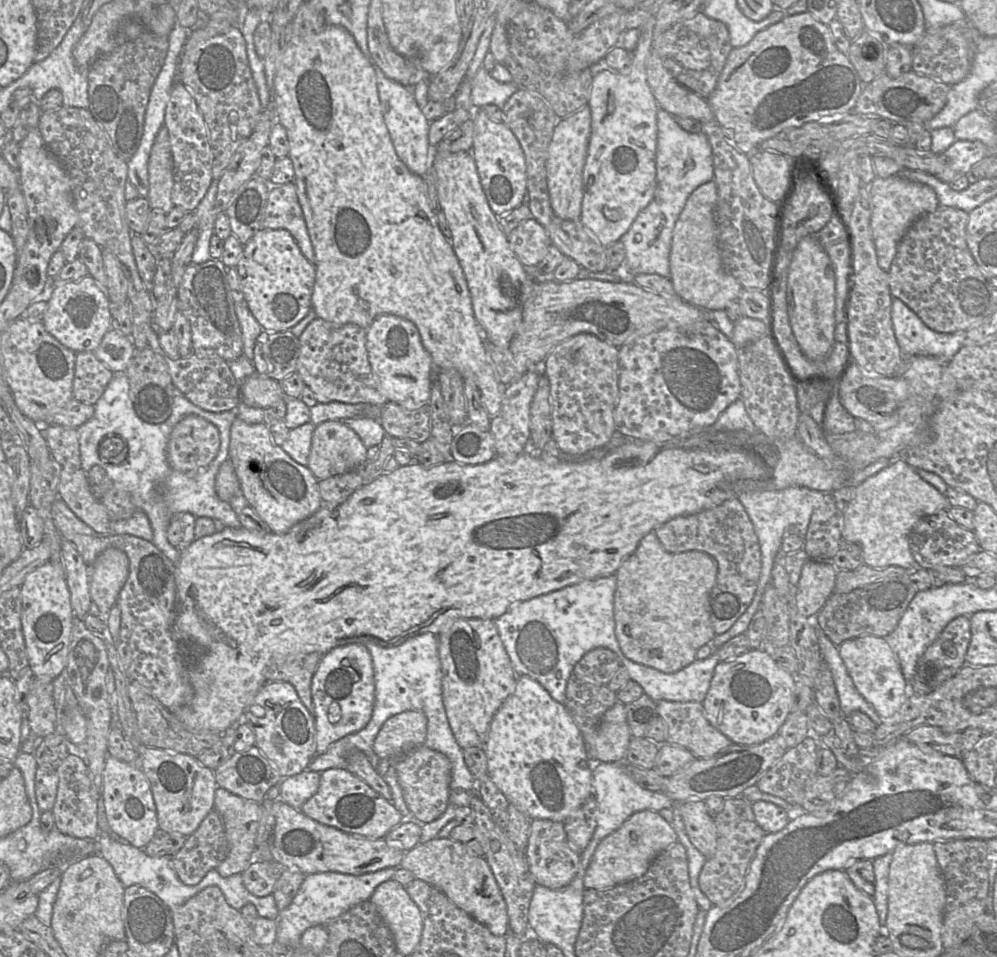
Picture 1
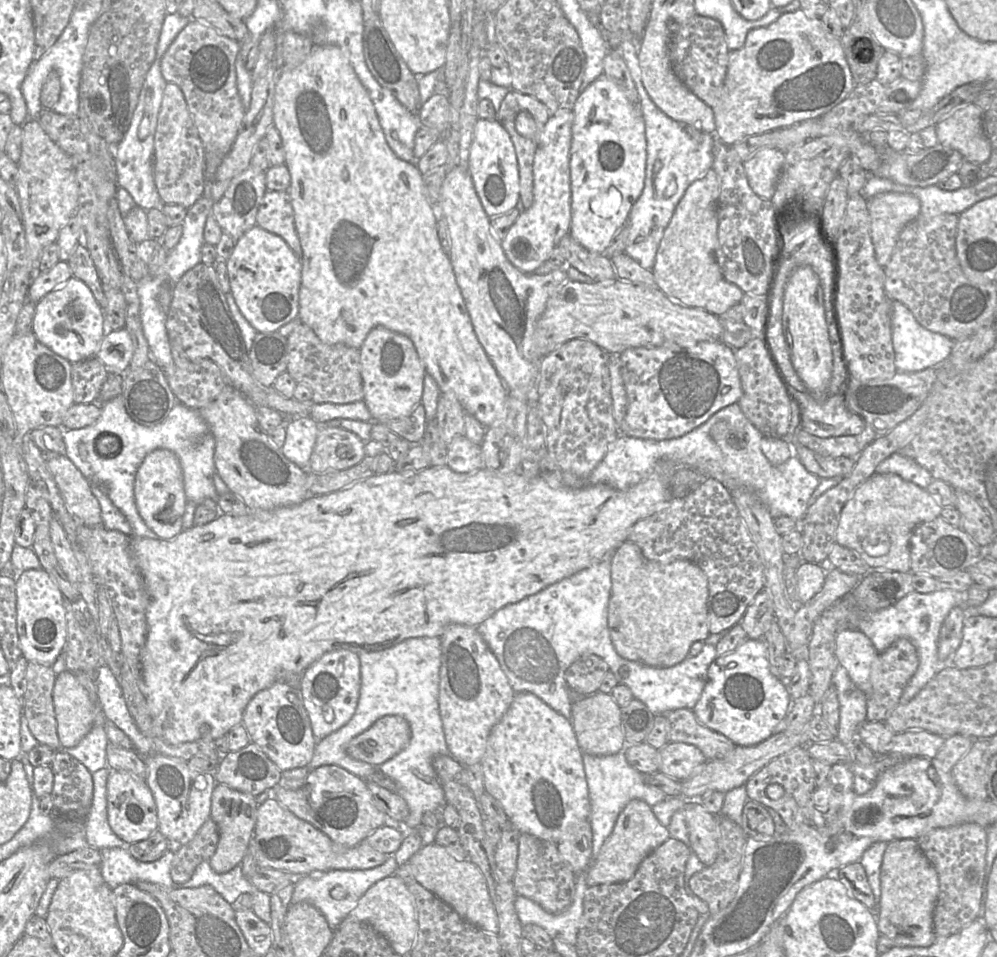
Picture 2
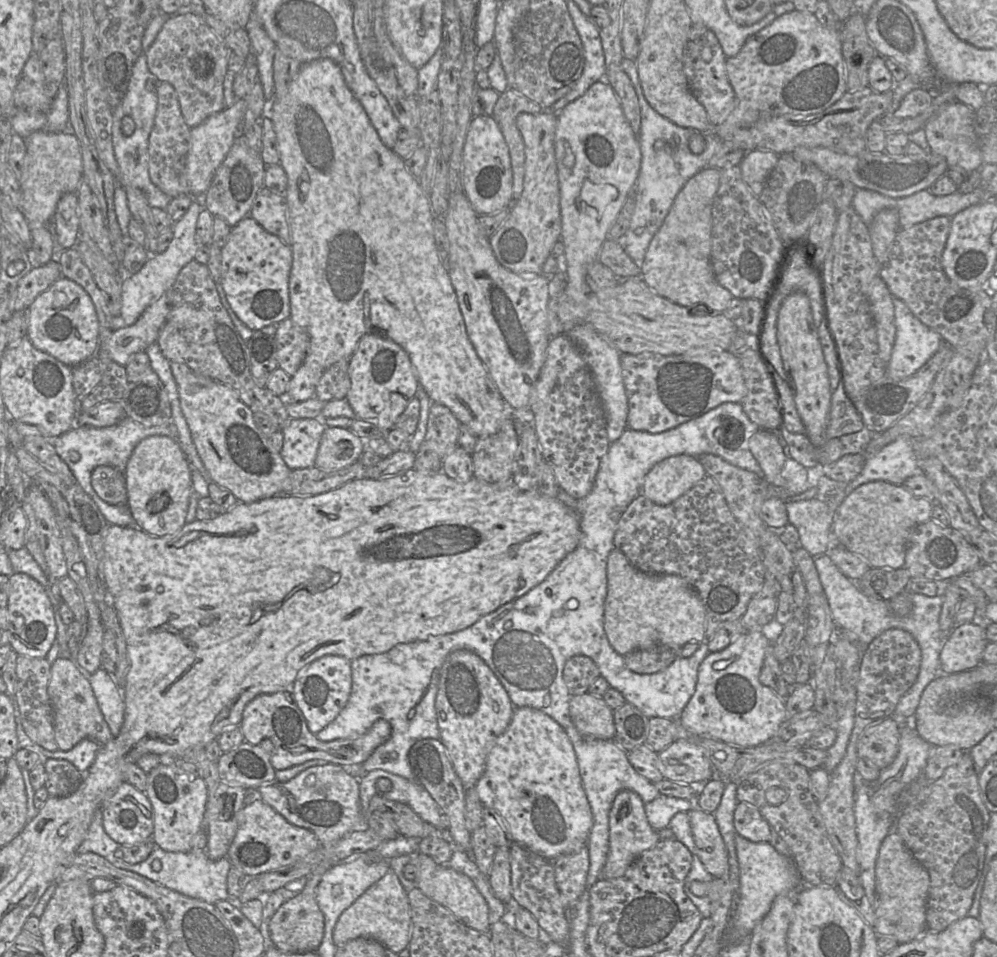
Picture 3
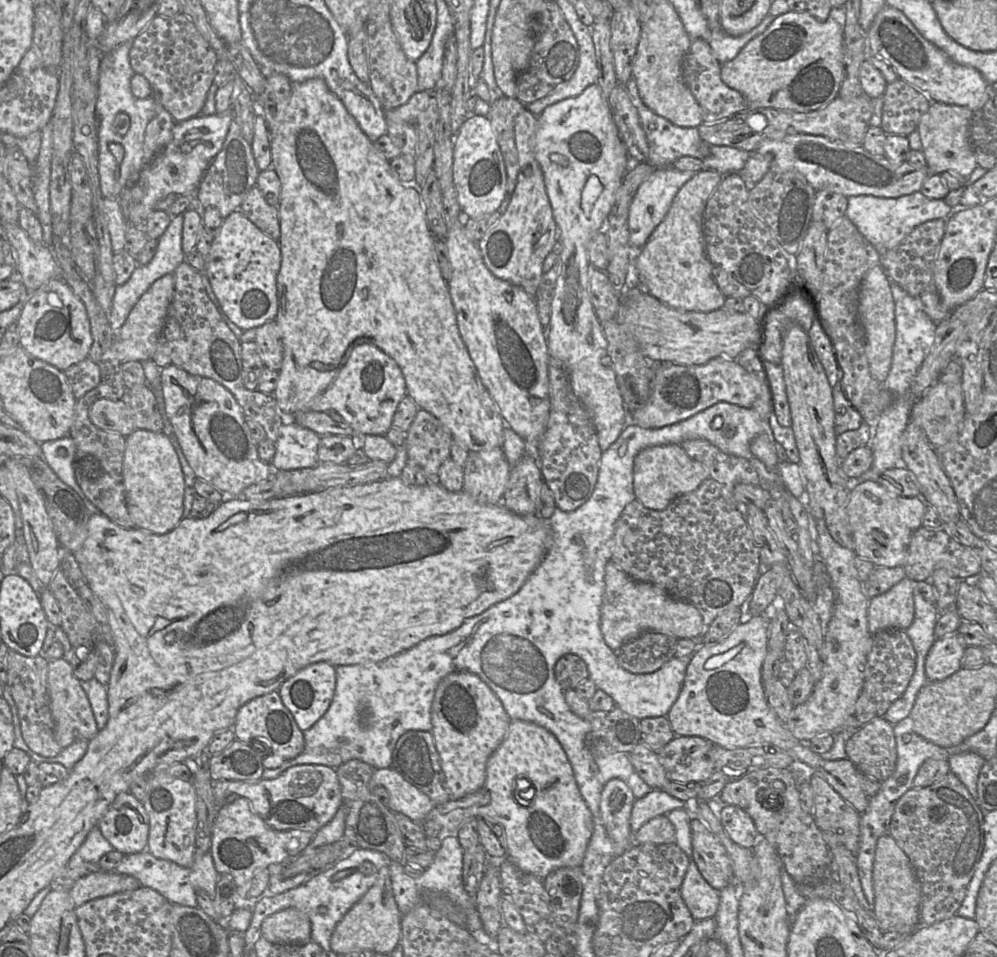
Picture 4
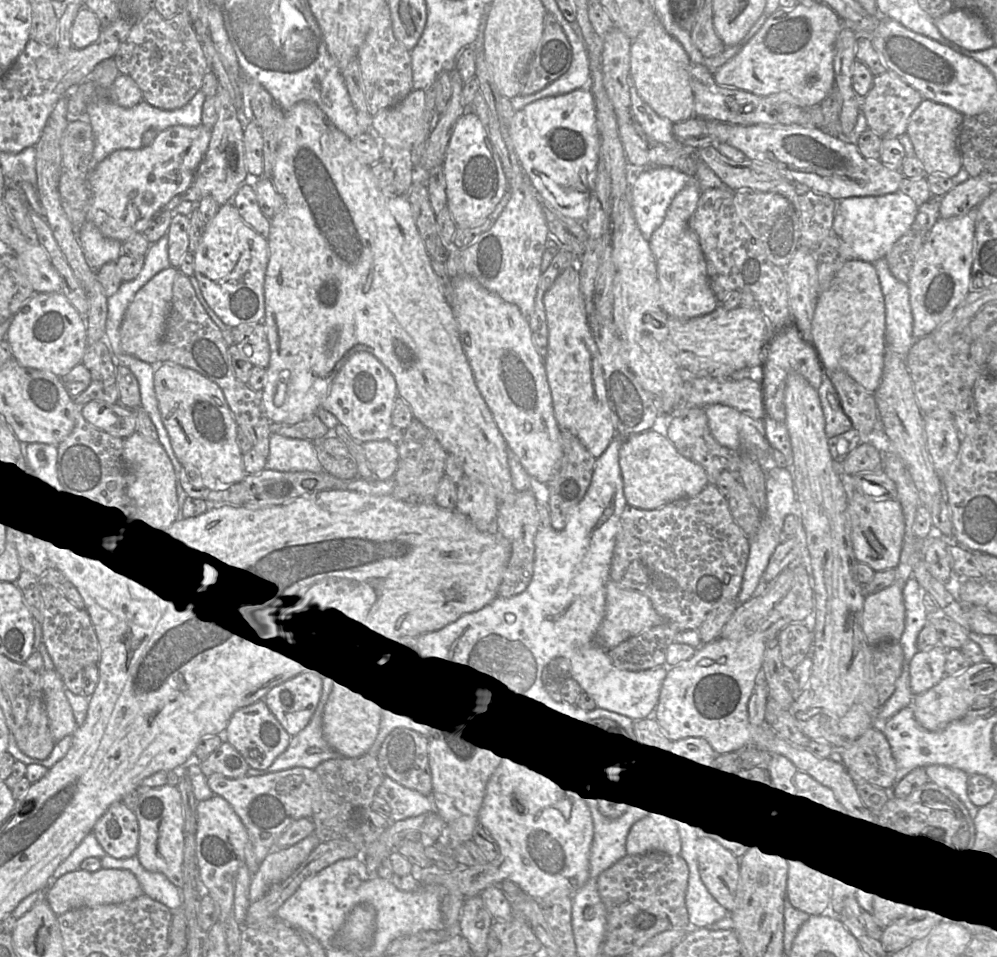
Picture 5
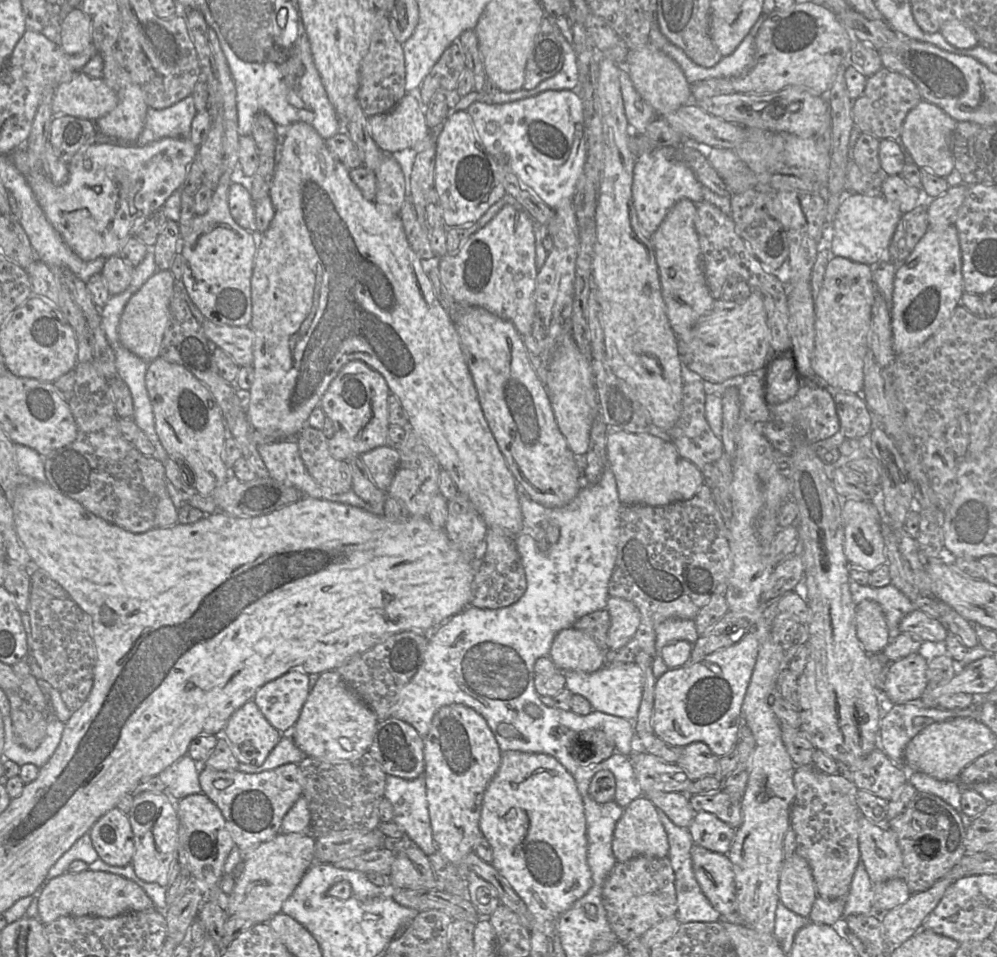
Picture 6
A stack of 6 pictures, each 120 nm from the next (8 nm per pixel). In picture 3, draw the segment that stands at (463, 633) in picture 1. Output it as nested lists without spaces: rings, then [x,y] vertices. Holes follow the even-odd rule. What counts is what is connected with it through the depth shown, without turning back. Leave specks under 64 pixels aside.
[[[462,649],[452,652],[447,657],[439,674],[435,710],[440,731],[440,741],[446,748],[456,774],[466,788],[475,786],[483,775],[490,749],[509,726],[514,708],[507,691],[499,679],[476,653]]]

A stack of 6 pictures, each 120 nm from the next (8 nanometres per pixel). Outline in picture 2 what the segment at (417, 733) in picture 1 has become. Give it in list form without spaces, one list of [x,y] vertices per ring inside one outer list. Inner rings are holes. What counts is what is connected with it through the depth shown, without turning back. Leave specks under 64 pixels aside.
[[[386,715],[354,737],[346,752],[356,760],[379,767],[405,749],[410,739],[408,721],[398,715]]]

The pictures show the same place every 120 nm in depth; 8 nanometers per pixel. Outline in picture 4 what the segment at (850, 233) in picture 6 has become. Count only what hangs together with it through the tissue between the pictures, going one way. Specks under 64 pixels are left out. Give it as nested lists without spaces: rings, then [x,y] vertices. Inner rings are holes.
[[[920,191],[897,198],[876,197],[872,195],[857,195],[848,197],[845,212],[847,217],[859,232],[880,252],[894,248],[914,228],[933,219],[946,219],[952,207],[943,199],[926,197]]]

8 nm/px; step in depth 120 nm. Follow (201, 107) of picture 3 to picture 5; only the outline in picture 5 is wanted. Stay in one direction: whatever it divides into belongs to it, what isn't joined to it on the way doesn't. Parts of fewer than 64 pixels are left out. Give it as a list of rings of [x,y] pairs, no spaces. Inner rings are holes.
[[[152,7],[143,19],[132,27],[113,58],[120,74],[130,76],[137,83],[143,100],[164,110],[185,106],[200,91],[203,77],[209,70],[203,44],[185,10],[179,10],[174,16],[165,19]]]

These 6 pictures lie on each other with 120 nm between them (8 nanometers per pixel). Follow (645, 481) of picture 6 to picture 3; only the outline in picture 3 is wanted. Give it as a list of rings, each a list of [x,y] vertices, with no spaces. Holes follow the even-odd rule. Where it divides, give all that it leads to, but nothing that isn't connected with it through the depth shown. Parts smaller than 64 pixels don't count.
[[[677,455],[655,464],[646,474],[641,494],[654,504],[666,506],[687,493],[706,476],[698,458]]]

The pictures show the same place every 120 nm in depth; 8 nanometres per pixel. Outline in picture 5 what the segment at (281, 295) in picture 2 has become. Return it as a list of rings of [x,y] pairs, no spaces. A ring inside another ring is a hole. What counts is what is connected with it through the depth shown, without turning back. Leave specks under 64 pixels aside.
[[[231,203],[219,206],[214,218],[205,225],[193,251],[194,274],[201,294],[221,321],[230,327],[263,322],[265,316],[264,280],[269,261],[266,237],[257,233]]]

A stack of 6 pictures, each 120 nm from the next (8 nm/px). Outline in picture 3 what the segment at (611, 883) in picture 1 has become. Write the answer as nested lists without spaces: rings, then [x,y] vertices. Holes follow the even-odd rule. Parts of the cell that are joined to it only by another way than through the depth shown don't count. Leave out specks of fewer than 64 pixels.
[[[628,789],[619,791],[609,813],[609,852],[600,879],[622,876],[639,855],[655,846],[658,841],[659,833],[649,824],[645,803],[640,796]]]

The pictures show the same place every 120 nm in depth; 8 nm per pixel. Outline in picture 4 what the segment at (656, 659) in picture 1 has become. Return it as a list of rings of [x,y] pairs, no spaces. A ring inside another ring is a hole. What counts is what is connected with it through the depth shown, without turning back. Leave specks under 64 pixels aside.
[[[612,561],[607,563],[601,607],[601,633],[612,651],[650,631],[667,634],[677,639],[695,639],[700,636],[701,627],[702,617],[695,606],[671,597],[655,584],[638,582],[630,578]]]

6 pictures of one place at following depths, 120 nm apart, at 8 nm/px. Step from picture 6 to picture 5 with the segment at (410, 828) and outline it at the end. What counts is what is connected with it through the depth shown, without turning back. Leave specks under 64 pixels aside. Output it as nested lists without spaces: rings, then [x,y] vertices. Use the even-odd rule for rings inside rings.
[[[384,775],[382,784],[377,791],[388,801],[391,807],[390,819],[392,821],[404,820],[434,810],[432,792],[431,795],[422,794],[403,786],[389,776]]]

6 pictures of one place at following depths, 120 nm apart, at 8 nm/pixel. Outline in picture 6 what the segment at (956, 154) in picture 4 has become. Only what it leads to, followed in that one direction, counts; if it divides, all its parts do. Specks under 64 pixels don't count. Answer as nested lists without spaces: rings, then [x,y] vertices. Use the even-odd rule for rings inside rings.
[[[923,99],[906,115],[900,139],[906,147],[914,163],[939,177],[946,177],[954,169],[950,138],[957,121],[946,114],[941,108]]]

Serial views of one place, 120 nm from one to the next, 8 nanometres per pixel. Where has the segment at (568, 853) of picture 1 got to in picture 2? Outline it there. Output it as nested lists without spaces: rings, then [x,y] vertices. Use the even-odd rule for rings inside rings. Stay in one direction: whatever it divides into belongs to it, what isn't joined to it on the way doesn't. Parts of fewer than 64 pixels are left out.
[[[527,833],[521,834],[517,867],[512,881],[517,895],[531,899],[548,913],[557,914],[570,906],[575,893],[576,876],[559,854],[558,843]]]

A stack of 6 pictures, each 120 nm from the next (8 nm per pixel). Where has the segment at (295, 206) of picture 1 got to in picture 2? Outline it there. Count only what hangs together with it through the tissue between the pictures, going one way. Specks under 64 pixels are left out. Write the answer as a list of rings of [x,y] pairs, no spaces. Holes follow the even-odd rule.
[[[268,190],[259,206],[257,225],[264,230],[279,235],[301,258],[301,243],[295,228],[294,211],[288,191]]]

